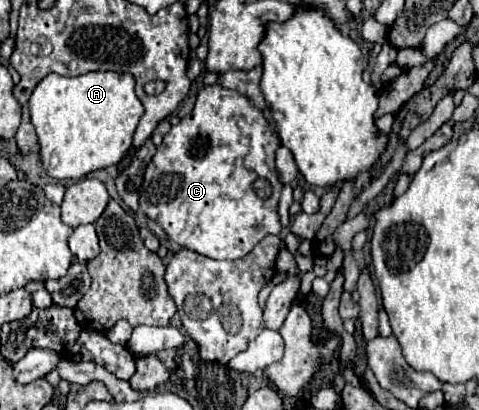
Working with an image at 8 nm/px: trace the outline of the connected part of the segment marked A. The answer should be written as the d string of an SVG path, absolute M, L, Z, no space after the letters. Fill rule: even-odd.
M88 72L76 78L48 74L30 96L30 118L38 134L40 158L46 172L58 180L80 180L100 168L116 166L132 146L134 130L144 114L144 106L134 94L134 76L120 72Z

